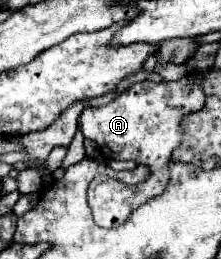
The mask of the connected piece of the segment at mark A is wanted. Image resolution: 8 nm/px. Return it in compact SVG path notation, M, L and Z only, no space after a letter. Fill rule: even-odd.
M187 74L175 82L165 82L165 80L163 82L137 82L137 84L129 86L111 104L101 106L101 108L85 108L83 110L83 114L79 118L79 126L83 130L83 136L95 140L105 158L109 158L109 160L133 160L136 164L147 164L151 168L151 176L145 182L141 182L139 186L133 186L131 194L123 192L123 194L113 194L113 198L91 198L91 192L89 192L89 206L93 210L93 218L99 224L99 214L101 214L101 220L103 220L103 224L99 224L99 226L115 228L115 226L123 224L127 214L135 206L147 202L149 198L153 198L165 190L169 158L171 158L175 146L179 146L183 140L181 120L193 112L199 112L203 106L205 106L205 94L203 94L203 88L199 86L199 74Z

